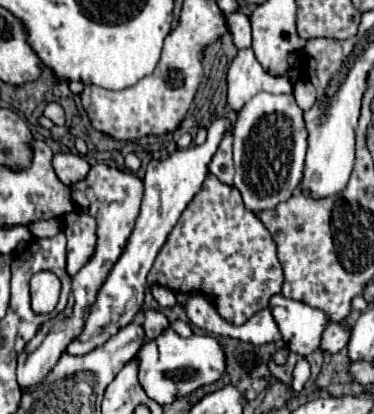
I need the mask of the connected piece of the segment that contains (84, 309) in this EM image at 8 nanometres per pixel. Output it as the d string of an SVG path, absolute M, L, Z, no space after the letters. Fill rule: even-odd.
M107 164L93 166L85 180L71 186L71 198L73 198L75 206L81 212L85 212L97 220L97 246L95 246L95 252L89 258L89 262L73 276L69 304L63 310L63 314L57 314L55 318L51 318L51 322L45 322L37 330L33 340L25 346L23 354L19 354L19 364L17 364L19 386L25 386L27 390L29 390L29 386L37 386L37 382L41 382L45 378L45 374L57 364L57 358L65 352L69 342L81 334L101 286L105 284L107 276L111 274L113 266L117 264L117 260L121 258L121 254L129 242L129 236L135 228L135 220L139 216L141 196L143 196L143 182L137 176L133 176L131 172L121 172Z

